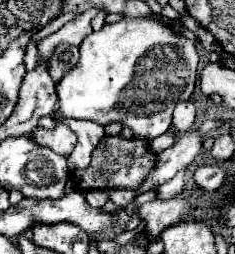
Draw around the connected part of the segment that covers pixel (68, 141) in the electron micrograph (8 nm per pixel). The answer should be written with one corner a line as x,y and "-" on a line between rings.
57,123
53,131
35,129
31,135
39,145
45,145
59,155
69,155
77,143
77,135
65,123

